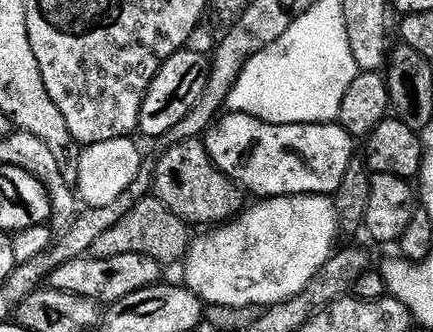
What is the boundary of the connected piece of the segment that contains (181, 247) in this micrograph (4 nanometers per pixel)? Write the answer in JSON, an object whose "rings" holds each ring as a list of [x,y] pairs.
{"rings":[[[154,196],[136,203],[130,211],[127,209],[114,227],[105,227],[102,232],[103,234],[92,242],[92,254],[95,258],[112,258],[123,256],[125,253],[136,253],[151,257],[158,263],[167,264],[176,261],[178,257],[181,259],[192,245],[192,235],[189,234],[191,231],[187,223],[177,218]]]}

